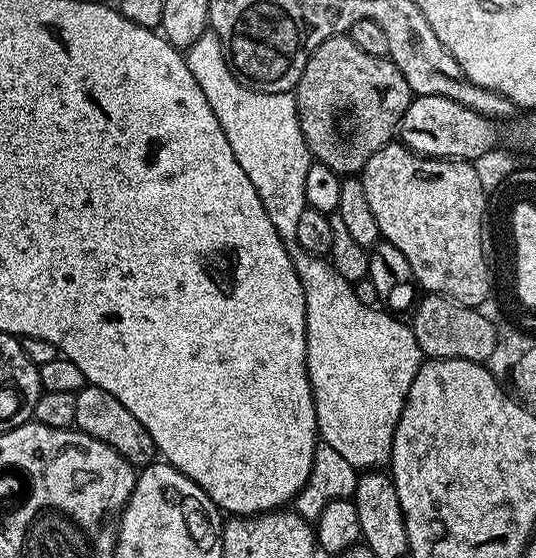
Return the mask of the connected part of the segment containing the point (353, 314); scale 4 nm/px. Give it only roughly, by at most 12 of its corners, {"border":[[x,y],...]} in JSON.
{"border":[[207,31],[185,54],[306,301],[319,438],[385,466],[424,360],[298,245],[312,158],[293,92],[244,84]]}

